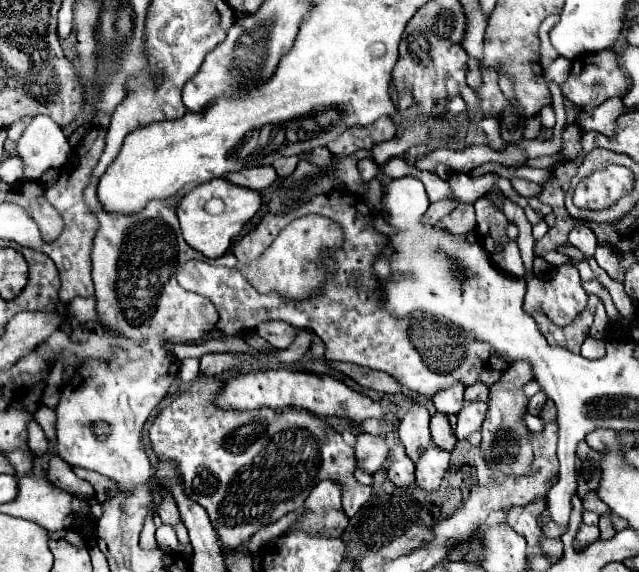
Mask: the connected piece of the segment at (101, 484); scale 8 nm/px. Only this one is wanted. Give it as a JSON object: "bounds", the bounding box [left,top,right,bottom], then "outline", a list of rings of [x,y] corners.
{"bounds":[72,466,116,502],"outline":[[[72,466],[72,470],[74,470],[74,474],[76,474],[78,478],[84,478],[84,480],[88,480],[88,482],[94,486],[94,492],[96,492],[98,502],[102,502],[102,500],[106,500],[106,498],[110,498],[110,496],[114,494],[112,490],[116,490],[116,488],[114,488],[114,484],[112,484],[108,478],[96,474],[96,472],[78,468],[78,466]]]}

